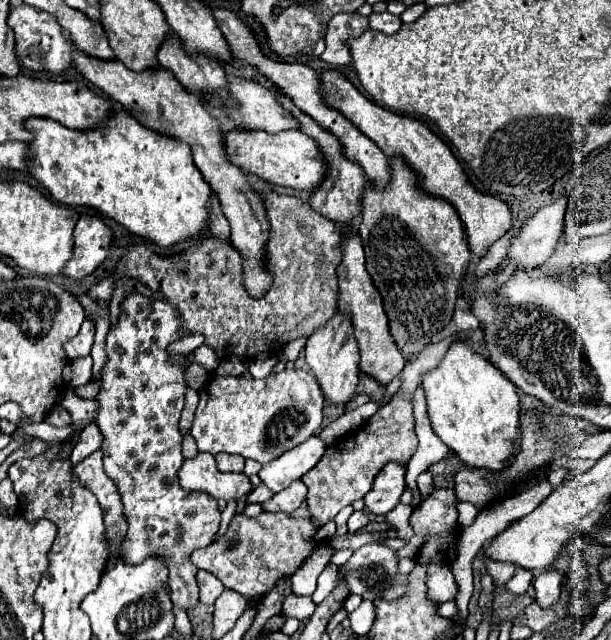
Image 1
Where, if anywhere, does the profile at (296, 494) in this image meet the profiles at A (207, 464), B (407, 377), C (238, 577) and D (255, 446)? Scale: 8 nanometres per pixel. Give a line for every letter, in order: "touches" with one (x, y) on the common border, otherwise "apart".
A: apart
B: touches (306, 488)
C: touches (278, 512)
D: apart

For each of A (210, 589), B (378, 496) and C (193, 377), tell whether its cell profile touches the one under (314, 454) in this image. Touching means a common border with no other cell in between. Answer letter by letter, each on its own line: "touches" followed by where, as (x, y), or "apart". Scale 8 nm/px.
A: apart
B: apart
C: apart

